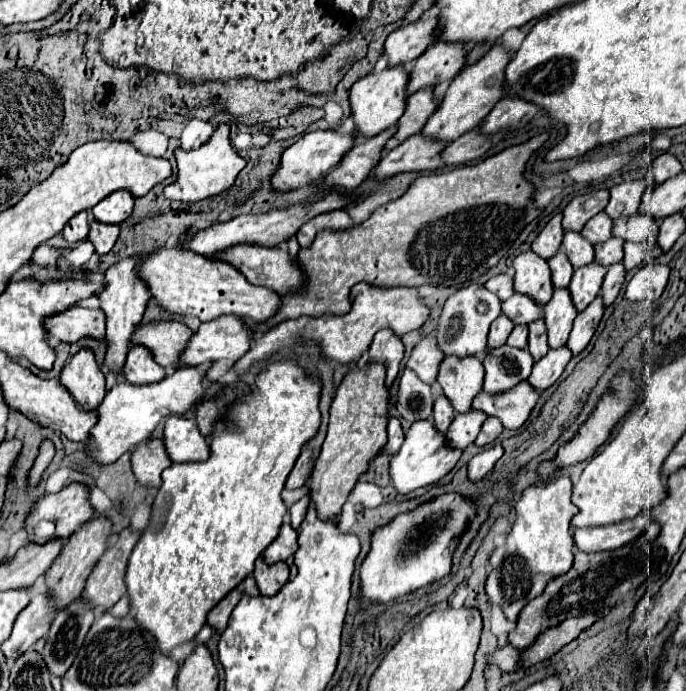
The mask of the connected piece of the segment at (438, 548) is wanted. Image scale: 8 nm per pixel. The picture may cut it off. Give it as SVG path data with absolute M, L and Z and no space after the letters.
M448 493L416 507L410 513L398 515L392 523L388 523L388 527L380 527L380 531L372 535L372 551L360 569L362 601L388 603L412 589L440 581L448 575L458 539L474 515L476 505L472 501L462 495Z

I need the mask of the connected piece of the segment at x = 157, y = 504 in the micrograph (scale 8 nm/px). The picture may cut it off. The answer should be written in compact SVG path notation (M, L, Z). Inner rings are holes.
M292 359L270 363L256 375L256 391L228 405L228 413L214 425L208 441L210 457L198 463L172 463L162 473L162 487L154 499L150 523L142 531L126 569L130 613L140 627L154 633L162 653L194 639L206 623L208 611L254 571L256 559L278 537L286 515L280 497L286 477L304 443L320 427L320 389L320 379L306 373Z

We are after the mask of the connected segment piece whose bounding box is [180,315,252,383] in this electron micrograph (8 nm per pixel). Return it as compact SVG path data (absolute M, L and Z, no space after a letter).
M224 315L224 317L216 317L208 323L202 323L198 327L198 331L190 337L188 345L184 347L184 351L180 353L180 363L184 367L194 367L194 365L202 365L202 363L212 363L210 369L206 371L206 379L210 383L218 381L230 367L232 363L236 363L248 349L250 349L250 337L252 333L248 331L248 327L244 327L242 317L238 315Z

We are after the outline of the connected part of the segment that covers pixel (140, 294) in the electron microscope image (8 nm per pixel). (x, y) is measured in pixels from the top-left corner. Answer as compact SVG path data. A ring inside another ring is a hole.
M132 257L122 259L120 263L112 265L106 271L108 287L100 293L100 303L102 303L102 311L106 315L106 331L108 331L108 353L106 353L104 367L108 367L112 371L120 371L120 367L124 365L124 355L128 355L128 349L130 349L128 335L132 335L132 327L136 327L136 323L142 321L146 303L150 299L148 285L136 273L136 265L138 265L138 259L132 259Z

